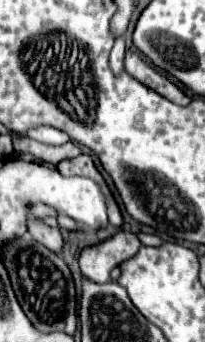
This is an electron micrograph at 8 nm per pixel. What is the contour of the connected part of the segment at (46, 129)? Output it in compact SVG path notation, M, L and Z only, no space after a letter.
M32 126L28 132L26 132L28 138L34 138L38 142L44 142L44 144L66 144L70 140L70 136L58 128L52 128L52 126Z

